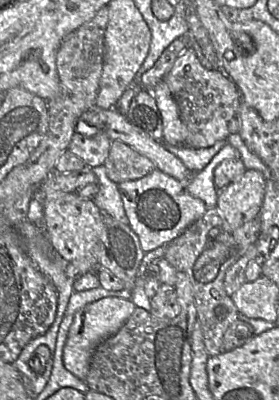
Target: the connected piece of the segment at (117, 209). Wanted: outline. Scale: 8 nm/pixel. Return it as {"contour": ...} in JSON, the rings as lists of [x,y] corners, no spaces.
{"contour":[[[103,165],[92,168],[97,177],[99,190],[93,201],[103,212],[112,216],[123,224],[128,224],[129,220],[125,213],[123,201],[118,189],[118,184],[110,180]]]}

